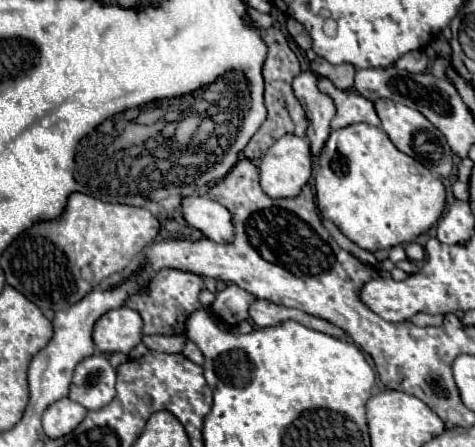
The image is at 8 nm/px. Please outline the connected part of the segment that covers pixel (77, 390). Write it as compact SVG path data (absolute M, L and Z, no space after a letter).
M92 355L76 367L70 399L86 409L100 409L110 403L110 399L114 399L114 383L116 373L110 367L108 359L102 355Z

